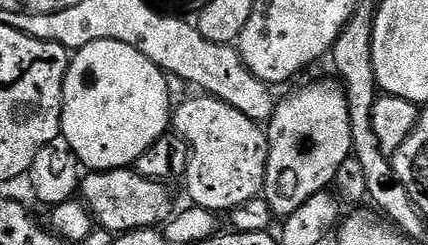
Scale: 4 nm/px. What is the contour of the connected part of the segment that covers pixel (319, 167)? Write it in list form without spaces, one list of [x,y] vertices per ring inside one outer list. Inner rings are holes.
[[[319,79],[293,92],[288,99],[280,98],[266,124],[267,172],[261,196],[280,220],[290,217],[314,194],[328,190],[342,162],[352,158],[349,109],[343,84],[331,79]]]

